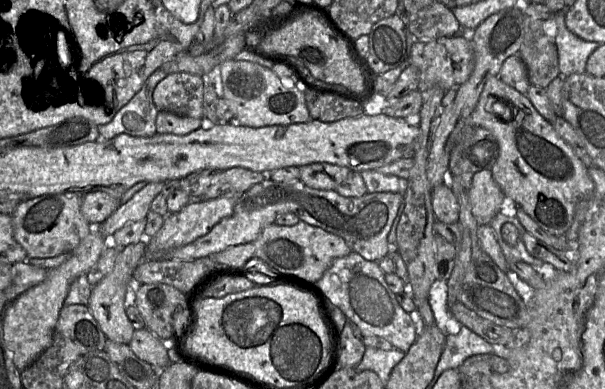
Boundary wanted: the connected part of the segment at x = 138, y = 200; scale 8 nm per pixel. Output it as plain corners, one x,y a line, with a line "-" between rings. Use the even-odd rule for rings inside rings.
149,182
134,196
120,206
99,227
102,235
111,237
113,233
129,222
146,218
154,198
164,189
165,182

